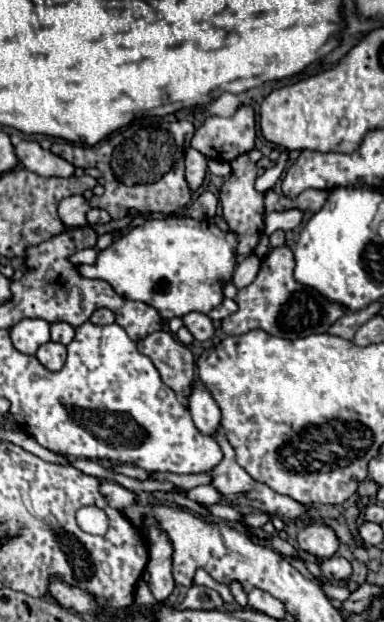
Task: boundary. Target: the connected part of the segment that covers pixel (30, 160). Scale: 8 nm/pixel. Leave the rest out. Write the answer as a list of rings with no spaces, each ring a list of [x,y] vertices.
[[[20,141],[16,145],[16,157],[28,171],[32,171],[36,175],[44,175],[44,177],[74,175],[74,165],[70,165],[62,157],[54,155],[52,151],[42,149],[36,141]]]

